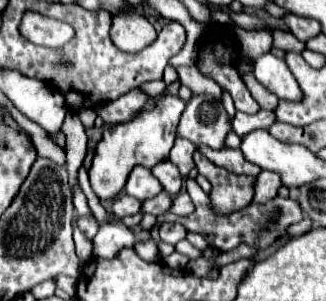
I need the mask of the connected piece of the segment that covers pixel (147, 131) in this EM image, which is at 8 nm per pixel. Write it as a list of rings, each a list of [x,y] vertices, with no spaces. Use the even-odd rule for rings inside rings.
[[[165,95],[163,99],[157,101],[157,105],[151,111],[135,115],[131,121],[111,125],[103,131],[103,139],[97,143],[95,157],[89,167],[89,181],[91,181],[93,193],[101,201],[115,199],[123,191],[125,181],[135,165],[153,167],[169,157],[169,151],[177,135],[177,121],[183,109],[185,109],[185,101],[173,95]]]

